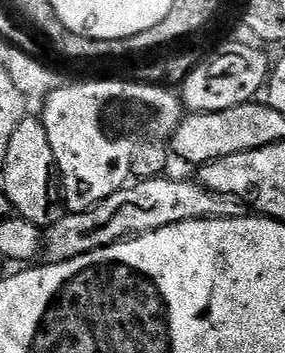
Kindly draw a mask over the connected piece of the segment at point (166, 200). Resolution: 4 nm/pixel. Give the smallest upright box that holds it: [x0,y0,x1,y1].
[42,175,242,265]

